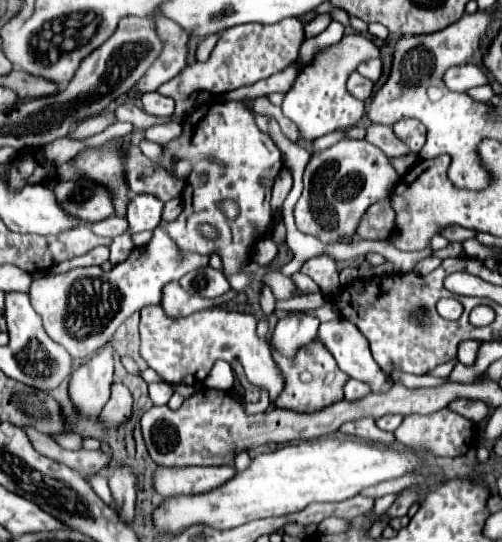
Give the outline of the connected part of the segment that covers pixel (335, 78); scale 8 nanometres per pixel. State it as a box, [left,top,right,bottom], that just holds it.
[282,34,380,142]

